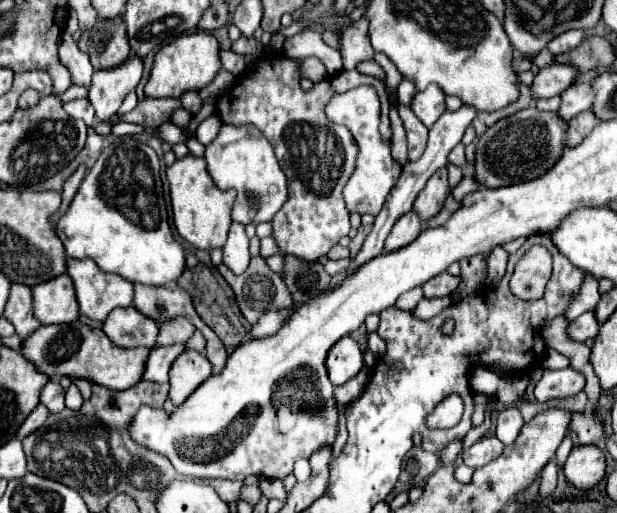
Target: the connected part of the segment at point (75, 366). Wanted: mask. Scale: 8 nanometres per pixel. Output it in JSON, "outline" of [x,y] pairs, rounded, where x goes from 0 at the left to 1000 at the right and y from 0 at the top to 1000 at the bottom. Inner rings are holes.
{"outline":[[[133,628],[65,635],[52,655],[39,663],[36,690],[58,710],[71,729],[84,733],[117,733],[146,737],[178,760],[207,760],[230,741],[230,717],[237,717],[240,678],[198,678],[188,674],[165,643],[146,639]]]}

